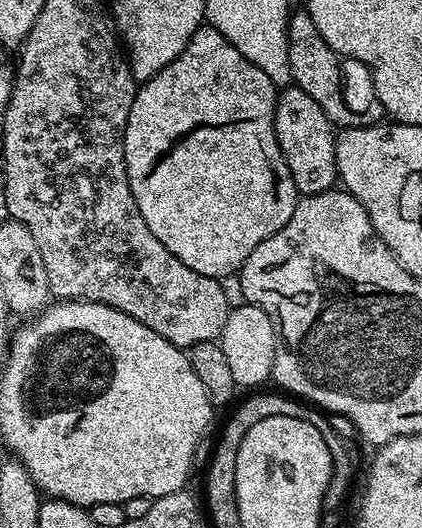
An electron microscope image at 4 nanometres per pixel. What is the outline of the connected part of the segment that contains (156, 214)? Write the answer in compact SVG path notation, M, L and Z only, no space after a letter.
M210 26L199 27L185 46L185 50L181 50L181 54L177 54L177 58L173 58L173 62L169 62L165 70L153 74L153 78L142 81L136 87L133 106L129 110L129 118L123 135L123 157L131 193L137 202L137 210L141 218L145 218L145 226L153 230L157 242L161 242L161 246L165 246L165 250L169 250L173 258L181 258L181 262L185 262L189 270L197 270L197 274L216 278L236 275L243 267L245 258L249 258L249 254L253 254L253 250L261 246L265 238L277 234L277 230L281 230L281 226L285 226L285 222L293 218L297 193L293 186L293 178L289 174L289 166L281 154L281 146L277 146L276 95L277 86L269 78L269 74L257 70L257 66L253 66L253 62L249 62L249 58L245 58L241 50L237 50L237 46L233 46L217 29Z

